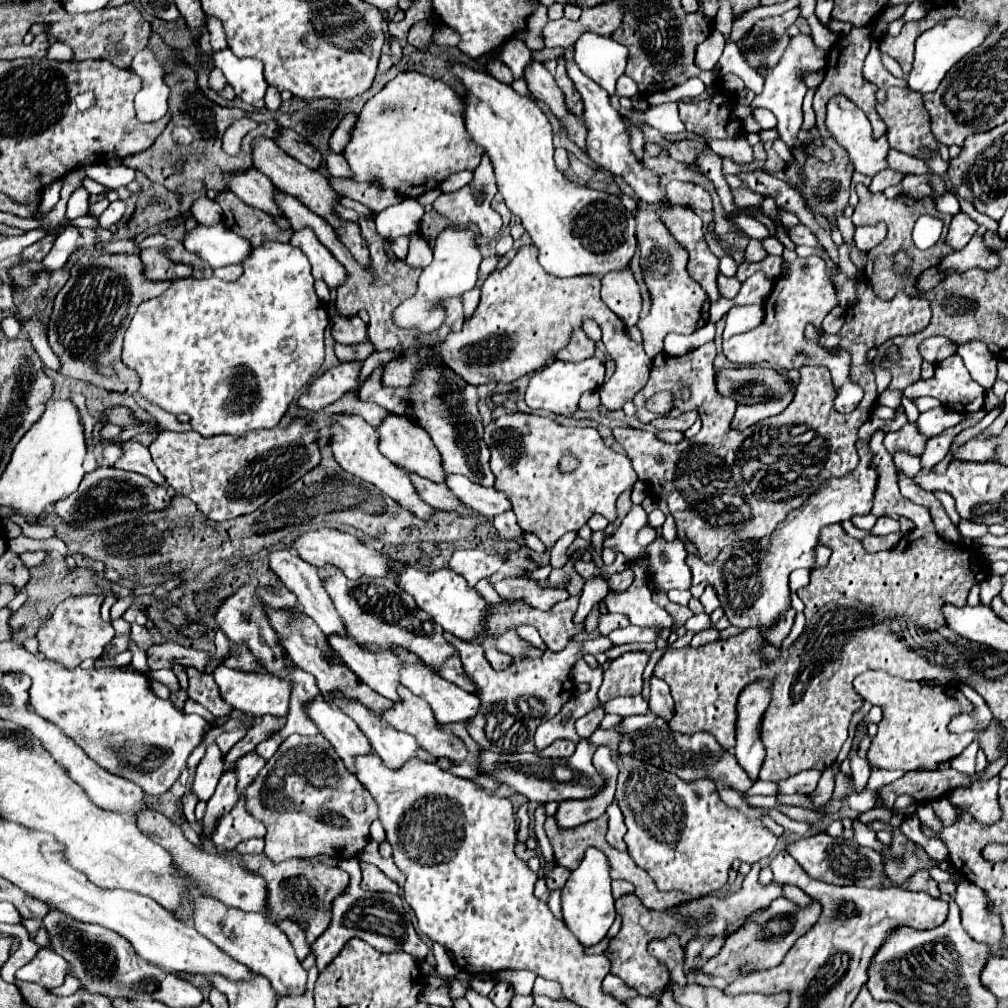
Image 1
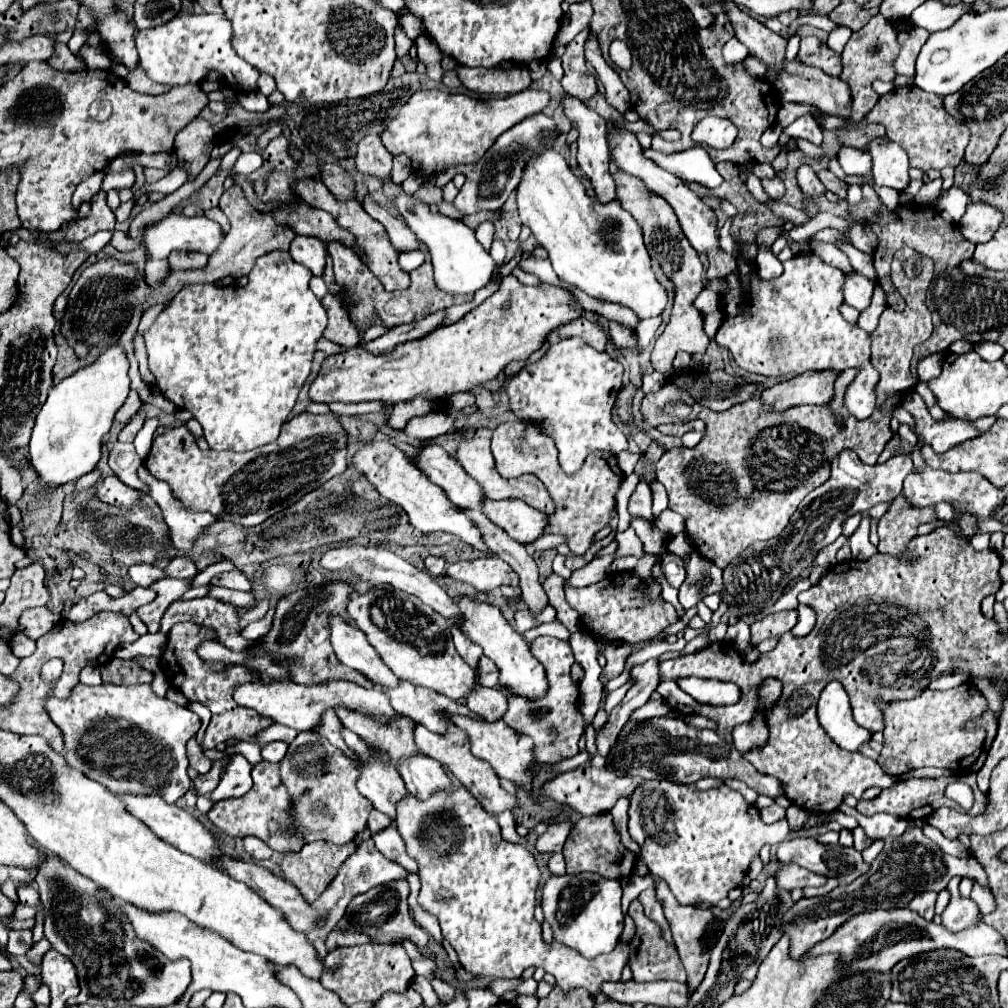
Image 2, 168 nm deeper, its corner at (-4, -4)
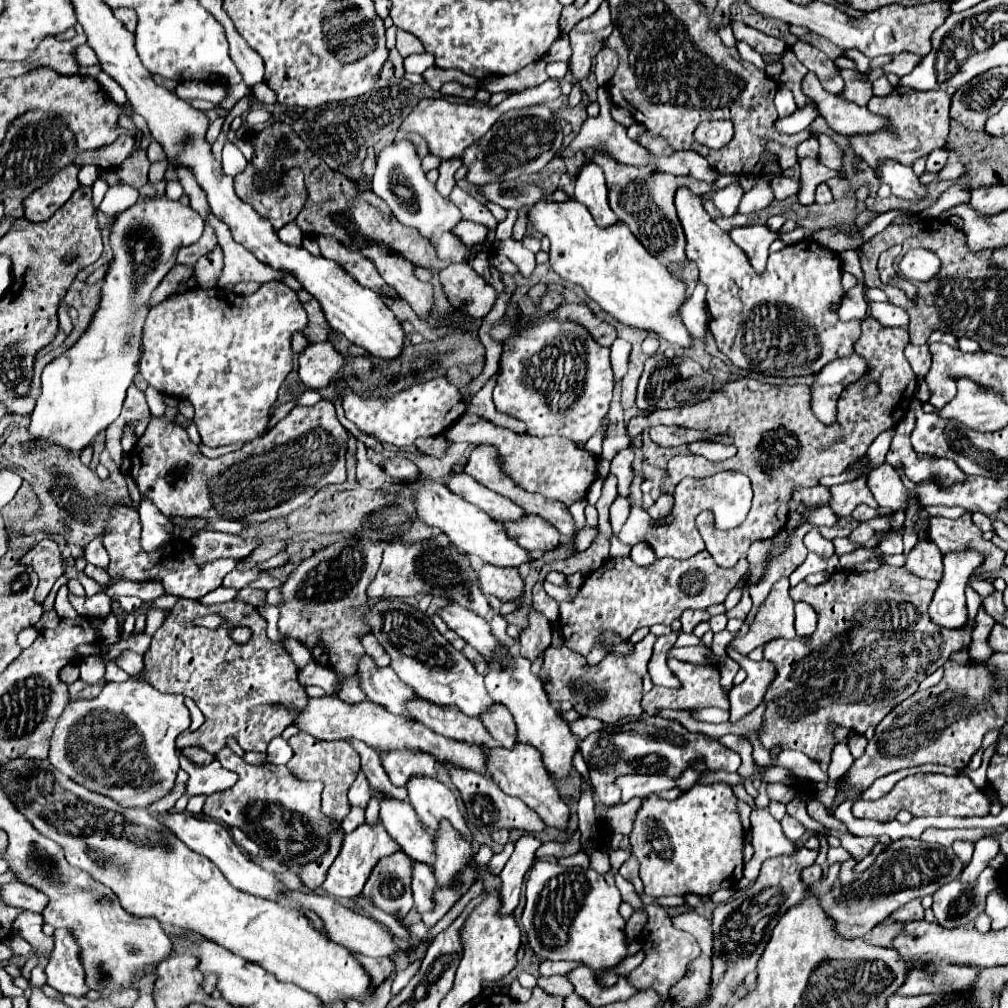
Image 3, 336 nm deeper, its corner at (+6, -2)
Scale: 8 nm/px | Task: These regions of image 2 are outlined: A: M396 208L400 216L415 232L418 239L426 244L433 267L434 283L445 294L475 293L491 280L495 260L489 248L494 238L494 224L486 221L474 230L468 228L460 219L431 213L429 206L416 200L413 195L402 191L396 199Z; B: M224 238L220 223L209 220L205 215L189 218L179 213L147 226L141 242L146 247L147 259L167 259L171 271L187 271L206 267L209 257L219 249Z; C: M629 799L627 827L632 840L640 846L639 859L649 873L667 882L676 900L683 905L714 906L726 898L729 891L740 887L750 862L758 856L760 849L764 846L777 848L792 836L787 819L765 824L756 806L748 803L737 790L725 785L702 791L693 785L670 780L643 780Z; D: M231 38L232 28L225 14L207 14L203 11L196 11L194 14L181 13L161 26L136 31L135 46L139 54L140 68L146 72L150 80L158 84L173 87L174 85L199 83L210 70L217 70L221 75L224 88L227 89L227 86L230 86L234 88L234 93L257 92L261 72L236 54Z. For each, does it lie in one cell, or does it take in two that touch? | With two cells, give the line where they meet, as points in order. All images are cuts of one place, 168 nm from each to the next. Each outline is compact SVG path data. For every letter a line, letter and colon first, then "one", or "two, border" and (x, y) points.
A: two, border (475, 230), (476, 238), (488, 251)
B: two, border (208, 257), (201, 252), (173, 250), (167, 258)
C: one
D: one

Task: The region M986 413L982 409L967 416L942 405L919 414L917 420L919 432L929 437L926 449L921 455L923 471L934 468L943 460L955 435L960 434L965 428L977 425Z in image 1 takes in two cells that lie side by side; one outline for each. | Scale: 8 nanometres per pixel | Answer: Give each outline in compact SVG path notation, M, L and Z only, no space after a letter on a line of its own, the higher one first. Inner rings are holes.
M942 405L919 414L917 426L921 434L932 438L948 428L957 426L967 417L966 414L960 414Z
M984 409L979 412L971 413L967 419L962 420L957 426L948 428L938 434L938 436L929 438L926 449L924 449L921 455L923 471L934 468L938 462L943 460L950 450L950 444L952 444L955 435L960 434L965 428L970 428L970 426L975 426L975 424L977 425L978 422L984 418L986 413Z

